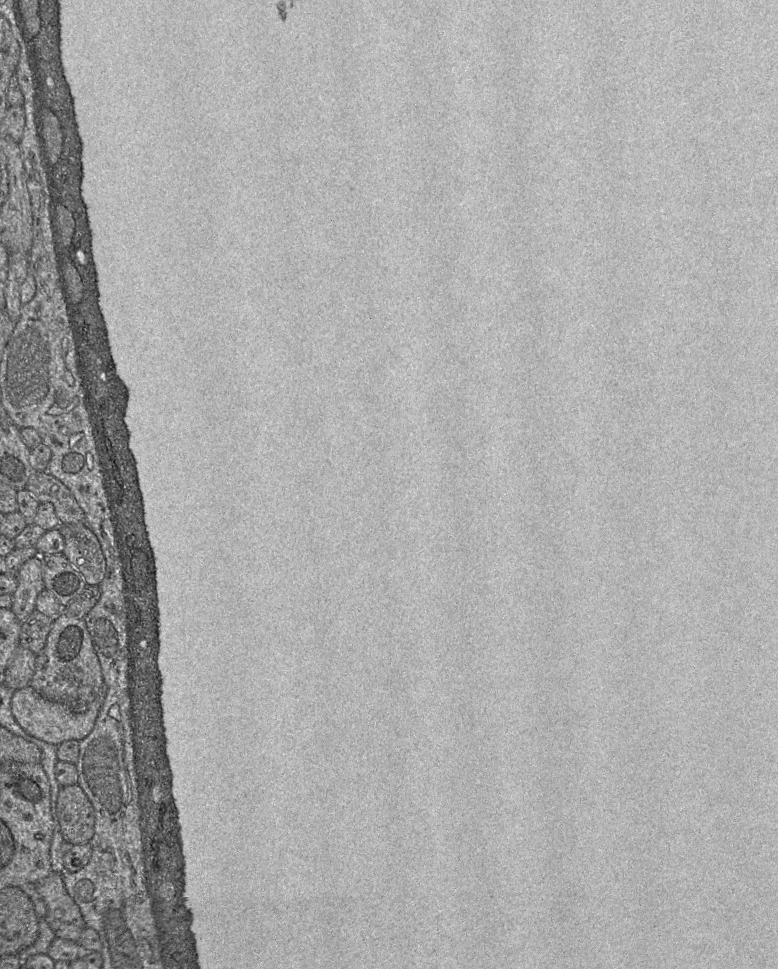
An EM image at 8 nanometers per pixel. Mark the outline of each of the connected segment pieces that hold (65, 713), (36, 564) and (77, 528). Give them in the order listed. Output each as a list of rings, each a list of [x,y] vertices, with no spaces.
[[[105,685],[97,698],[83,712],[74,712],[66,705],[48,700],[31,686],[15,690],[11,699],[11,712],[15,721],[30,736],[58,746],[68,741],[81,741],[93,729],[95,720],[105,698]]]
[[[41,556],[27,560],[19,569],[17,588],[12,594],[11,610],[20,623],[35,611],[36,599],[45,589]]]
[[[85,523],[60,524],[60,532],[64,540],[62,554],[82,575],[86,584],[98,586],[105,574],[105,557],[94,533]]]

